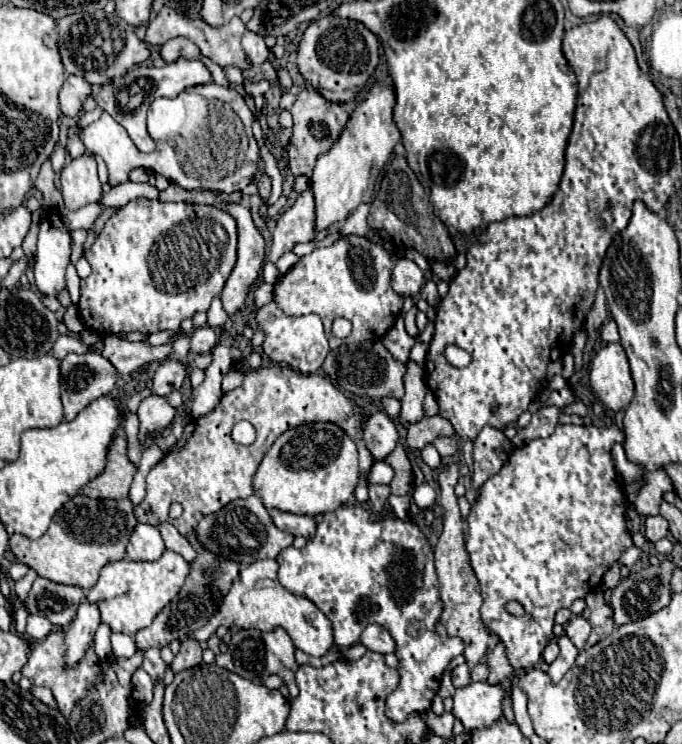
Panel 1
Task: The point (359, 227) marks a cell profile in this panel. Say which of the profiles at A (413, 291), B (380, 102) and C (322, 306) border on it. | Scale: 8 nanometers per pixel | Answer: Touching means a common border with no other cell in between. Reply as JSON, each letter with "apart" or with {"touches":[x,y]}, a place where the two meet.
{"A":"apart","B":{"touches":[354,210]},"C":{"touches":[362,237]}}

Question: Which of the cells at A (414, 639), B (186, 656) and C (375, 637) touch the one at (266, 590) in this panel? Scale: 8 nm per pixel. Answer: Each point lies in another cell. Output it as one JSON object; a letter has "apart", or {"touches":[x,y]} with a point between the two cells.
{"A":{"touches":[308,599]},"B":{"touches":[197,640]},"C":"apart"}

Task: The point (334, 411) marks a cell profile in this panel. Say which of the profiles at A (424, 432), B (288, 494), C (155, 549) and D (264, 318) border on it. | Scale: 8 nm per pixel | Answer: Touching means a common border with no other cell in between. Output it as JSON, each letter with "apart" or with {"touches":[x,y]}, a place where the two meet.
{"A":"apart","B":{"touches":[301,425]},"C":{"touches":[148,524]},"D":{"touches":[296,369]}}

